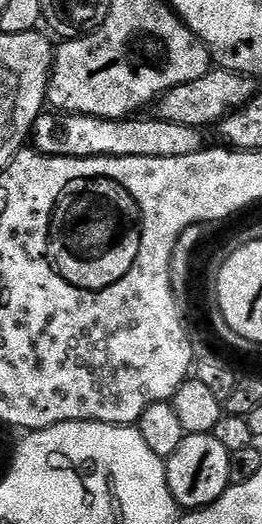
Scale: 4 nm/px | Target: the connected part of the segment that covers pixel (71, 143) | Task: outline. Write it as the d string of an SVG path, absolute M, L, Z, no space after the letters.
M43 112L37 117L37 122L33 125L31 135L32 145L39 154L49 154L53 158L162 158L163 156L191 156L199 152L206 145L205 138L200 129L196 126L184 126L183 124L171 124L163 120L160 116L153 118L141 118L145 116L130 116L128 118L100 118L99 116L87 116L86 114L62 114L60 112Z

